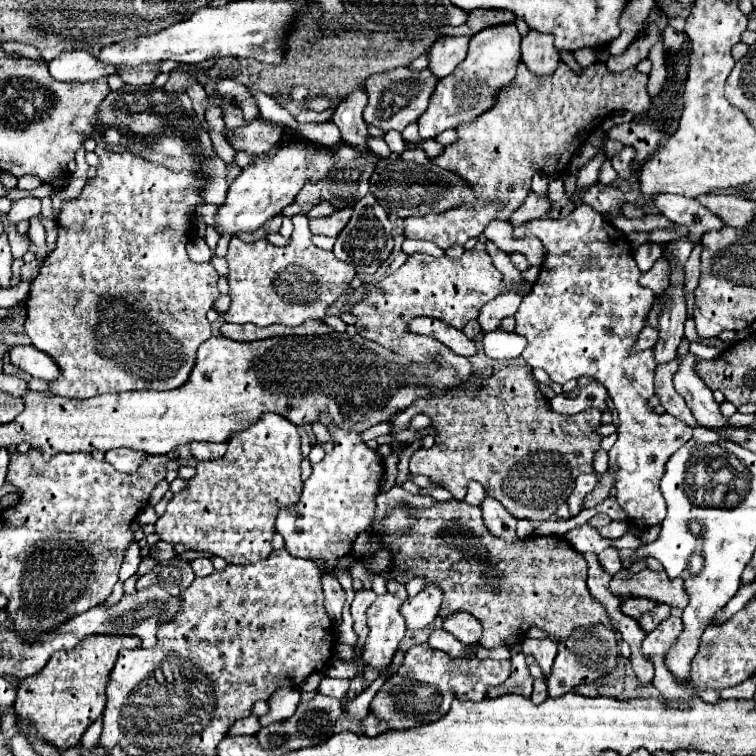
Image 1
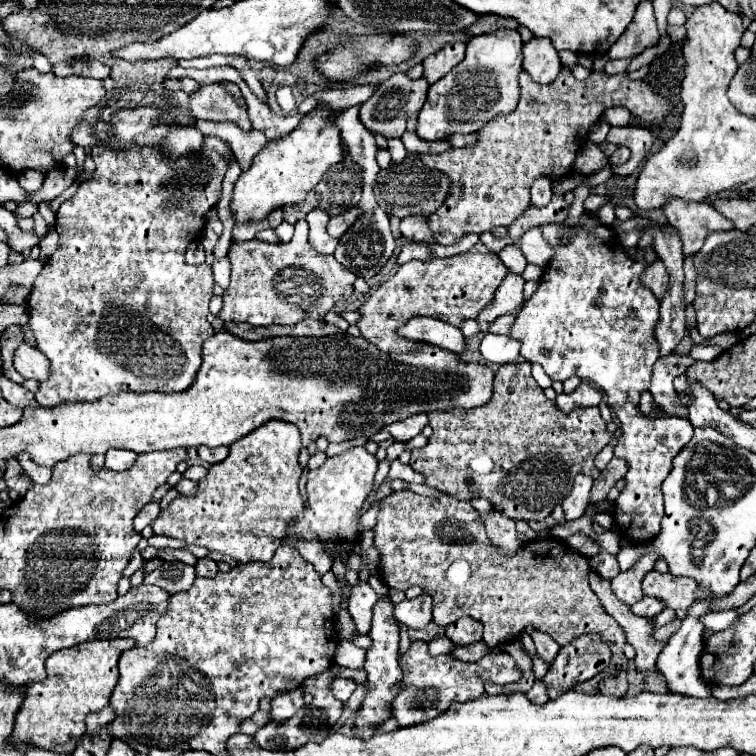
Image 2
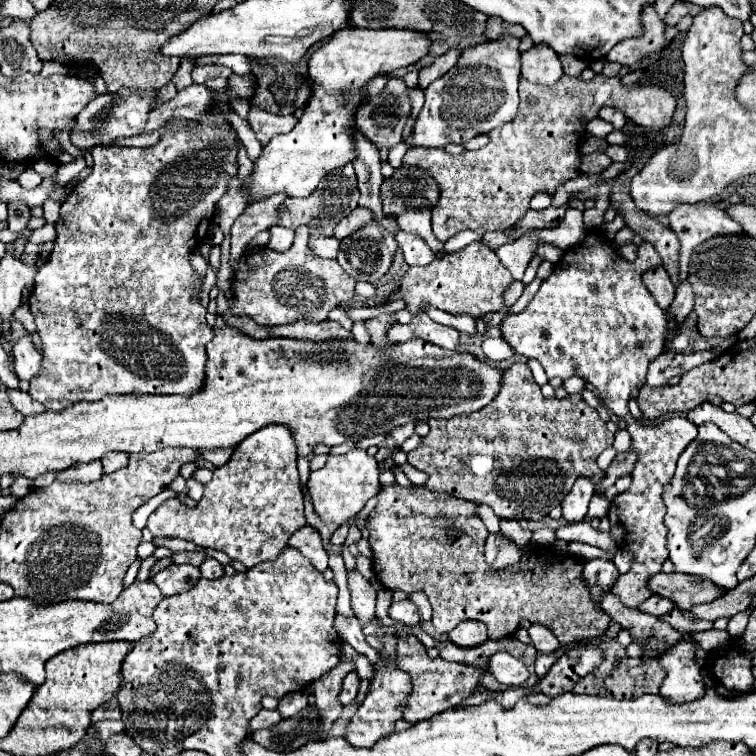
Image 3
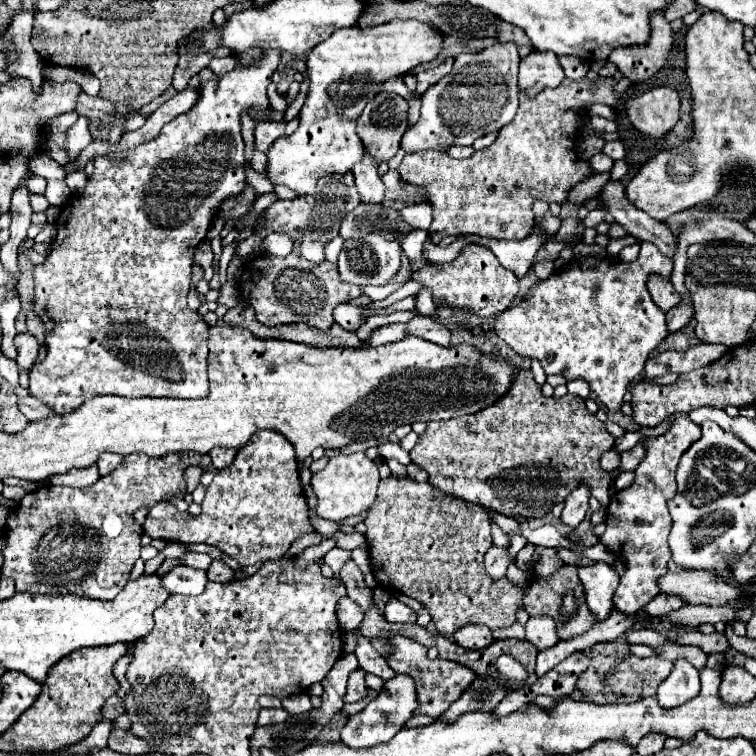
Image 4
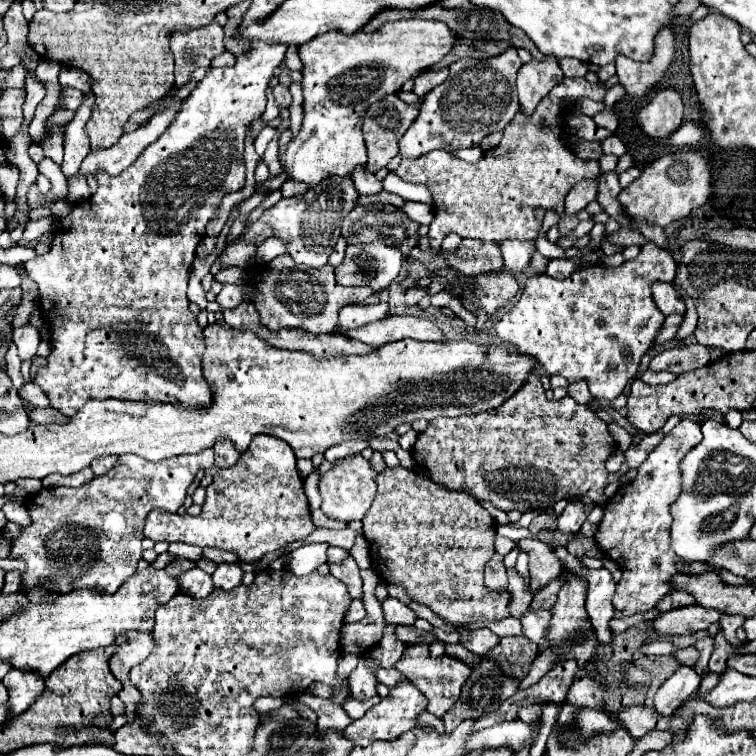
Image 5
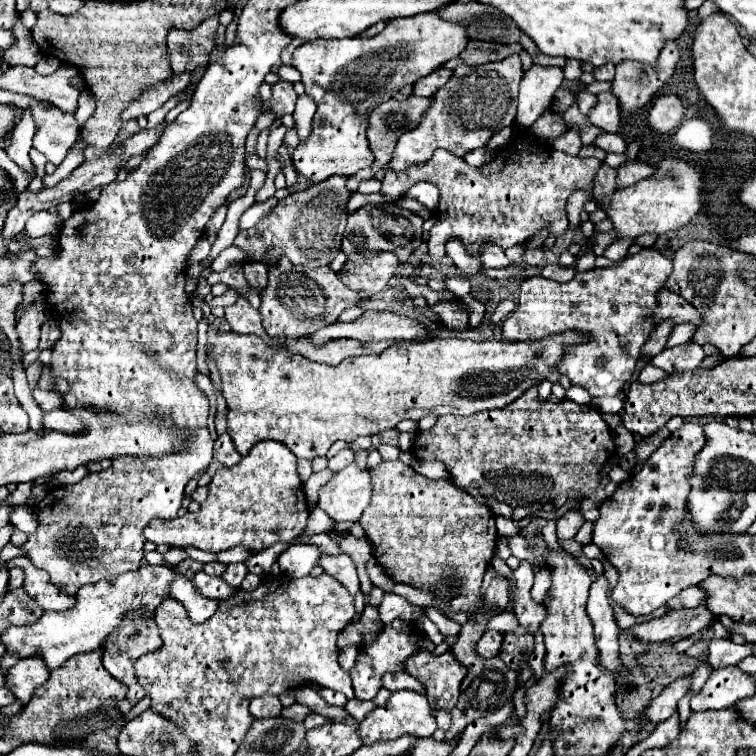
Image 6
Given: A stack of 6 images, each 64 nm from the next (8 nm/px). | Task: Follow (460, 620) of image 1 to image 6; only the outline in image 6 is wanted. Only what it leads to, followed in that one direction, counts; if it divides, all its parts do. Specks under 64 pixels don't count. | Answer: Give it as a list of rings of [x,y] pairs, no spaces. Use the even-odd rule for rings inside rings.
[[[494,630],[494,634],[484,632],[484,636],[476,642],[476,654],[482,658],[492,658],[498,654],[500,646],[502,646],[502,634],[500,632],[496,632],[496,630]]]

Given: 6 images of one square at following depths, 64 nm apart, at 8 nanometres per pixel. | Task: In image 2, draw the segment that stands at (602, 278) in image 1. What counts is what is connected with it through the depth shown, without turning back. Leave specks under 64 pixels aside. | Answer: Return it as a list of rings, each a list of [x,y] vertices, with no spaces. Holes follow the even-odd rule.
[[[588,210],[582,214],[576,226],[568,228],[572,232],[568,242],[560,240],[560,230],[566,228],[566,224],[542,224],[538,228],[544,240],[552,246],[554,256],[546,264],[546,270],[538,282],[536,292],[520,308],[514,326],[510,330],[510,336],[522,342],[520,354],[530,364],[540,364],[552,380],[564,382],[572,376],[588,378],[594,380],[594,384],[598,384],[598,388],[606,394],[608,406],[614,410],[622,428],[622,436],[618,438],[614,456],[622,458],[628,464],[628,472],[624,476],[626,484],[618,500],[614,502],[614,522],[620,528],[620,534],[628,536],[634,544],[650,542],[660,532],[660,520],[664,516],[660,484],[672,468],[672,458],[690,442],[694,434],[692,424],[684,418],[676,416],[646,418],[638,410],[638,402],[642,394],[648,390],[652,378],[652,366],[658,360],[658,344],[654,338],[654,328],[658,322],[660,302],[648,288],[640,284],[642,270],[656,260],[654,249],[652,246],[647,246],[643,248],[644,256],[641,260],[632,260],[622,248],[614,230],[600,224],[600,220]]]

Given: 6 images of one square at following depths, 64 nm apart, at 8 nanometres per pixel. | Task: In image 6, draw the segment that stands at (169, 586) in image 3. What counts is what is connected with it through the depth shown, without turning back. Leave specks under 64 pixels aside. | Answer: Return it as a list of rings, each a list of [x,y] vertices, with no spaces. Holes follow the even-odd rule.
[[[202,570],[192,576],[192,584],[194,584],[194,588],[196,588],[202,596],[206,596],[206,598],[216,598],[216,600],[228,598],[228,596],[232,596],[232,592],[234,592],[234,588],[230,588],[222,578],[218,578],[218,576],[208,576],[208,574],[202,572]]]

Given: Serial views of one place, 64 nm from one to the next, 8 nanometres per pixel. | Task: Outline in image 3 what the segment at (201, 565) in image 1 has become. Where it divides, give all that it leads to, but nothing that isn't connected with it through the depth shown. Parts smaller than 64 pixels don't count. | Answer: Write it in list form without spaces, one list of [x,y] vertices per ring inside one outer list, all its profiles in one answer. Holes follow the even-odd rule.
[[[206,558],[206,560],[200,564],[200,574],[202,574],[204,578],[210,578],[210,580],[220,578],[220,576],[224,576],[222,564],[220,564],[218,560],[214,560],[214,558]]]

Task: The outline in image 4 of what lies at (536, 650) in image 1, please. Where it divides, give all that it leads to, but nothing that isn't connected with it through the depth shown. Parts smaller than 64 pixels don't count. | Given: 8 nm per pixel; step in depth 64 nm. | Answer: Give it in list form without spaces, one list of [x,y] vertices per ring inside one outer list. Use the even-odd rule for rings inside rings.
[[[548,616],[542,618],[530,618],[526,624],[526,638],[528,642],[532,642],[538,650],[546,650],[552,648],[560,642],[560,638],[556,636],[556,626],[554,620]]]

